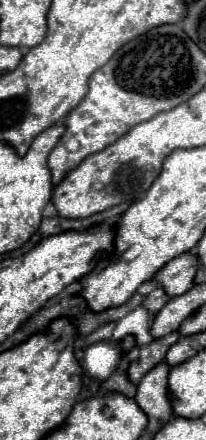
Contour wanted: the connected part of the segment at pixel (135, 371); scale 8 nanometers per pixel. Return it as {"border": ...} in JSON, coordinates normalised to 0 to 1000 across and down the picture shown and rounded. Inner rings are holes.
{"border":[[[825,755],[816,764],[786,764],[786,768],[757,768],[738,773],[728,782],[709,786],[680,786],[680,814],[660,823],[631,827],[621,836],[621,855],[650,873],[670,873],[689,864],[689,855],[738,841],[757,827],[777,827],[816,800],[816,791],[874,773],[874,759],[864,755]]]}

